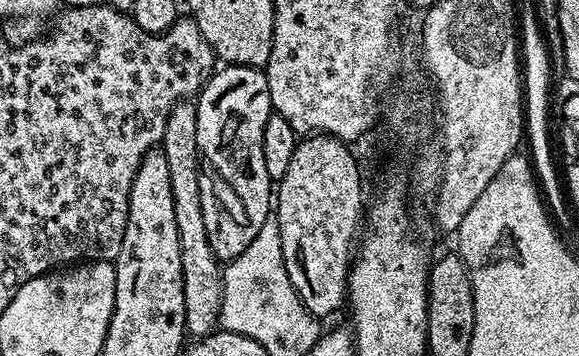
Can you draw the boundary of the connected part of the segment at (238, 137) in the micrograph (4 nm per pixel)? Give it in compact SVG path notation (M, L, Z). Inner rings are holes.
M225 65L208 79L195 103L198 148L204 146L202 154L208 154L208 162L212 162L212 178L216 178L216 182L208 182L208 194L212 194L212 198L202 198L202 202L208 202L208 206L202 206L202 216L206 216L206 226L212 226L212 222L236 222L236 230L206 230L206 236L210 236L210 248L216 258L231 260L246 252L250 240L258 236L258 228L262 228L274 206L274 180L266 172L266 160L262 156L262 132L266 120L274 112L267 73L255 66Z

